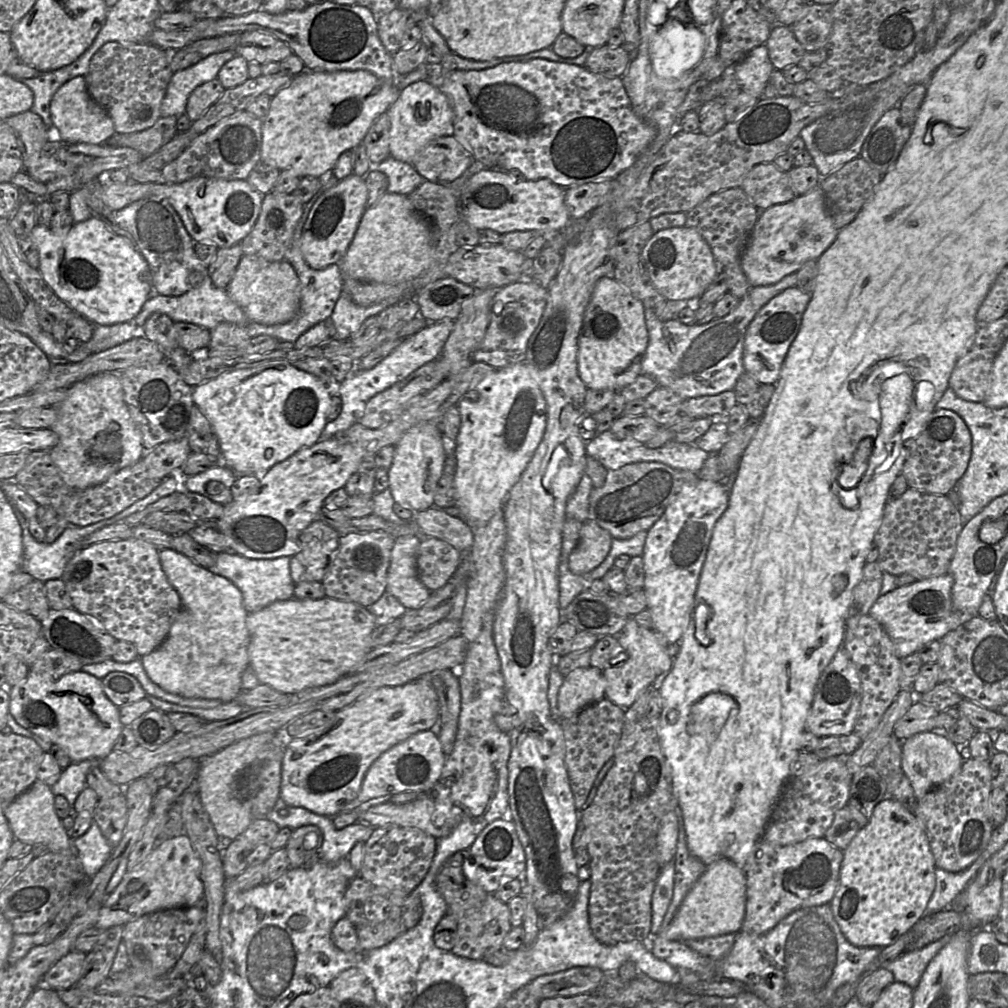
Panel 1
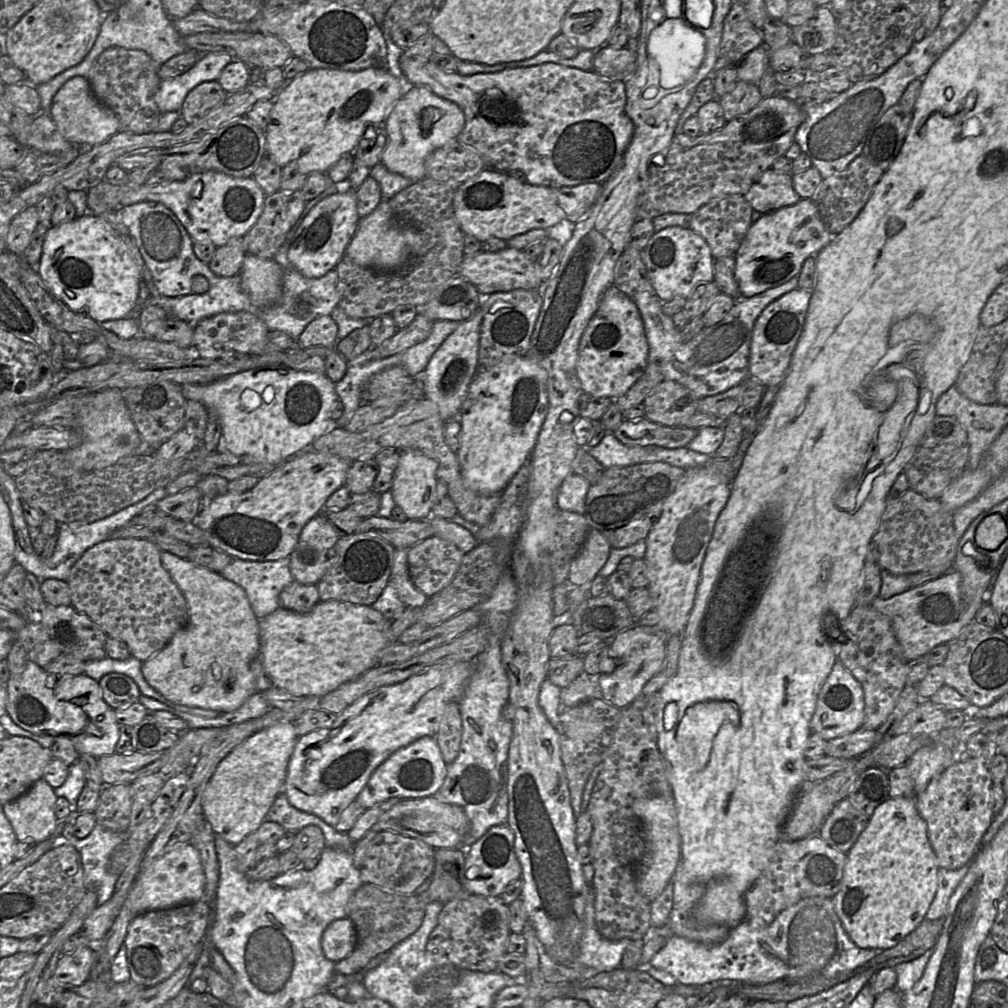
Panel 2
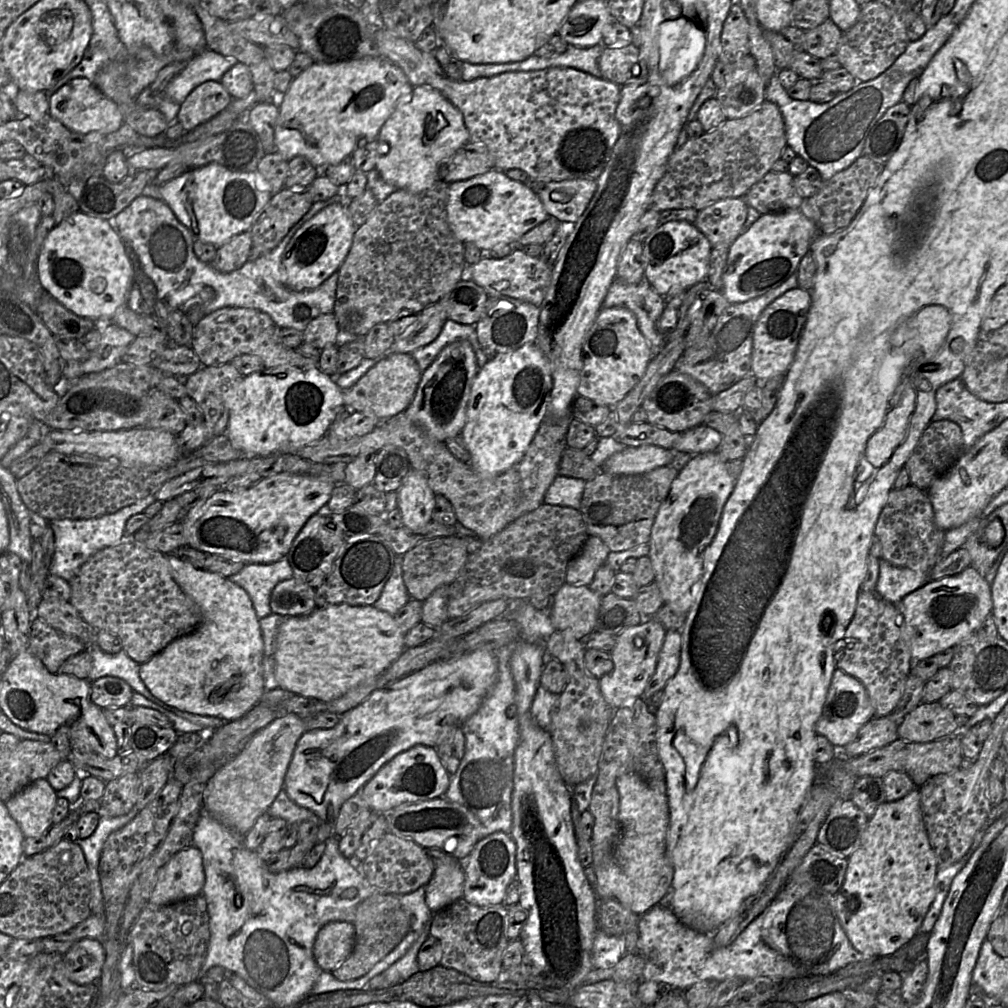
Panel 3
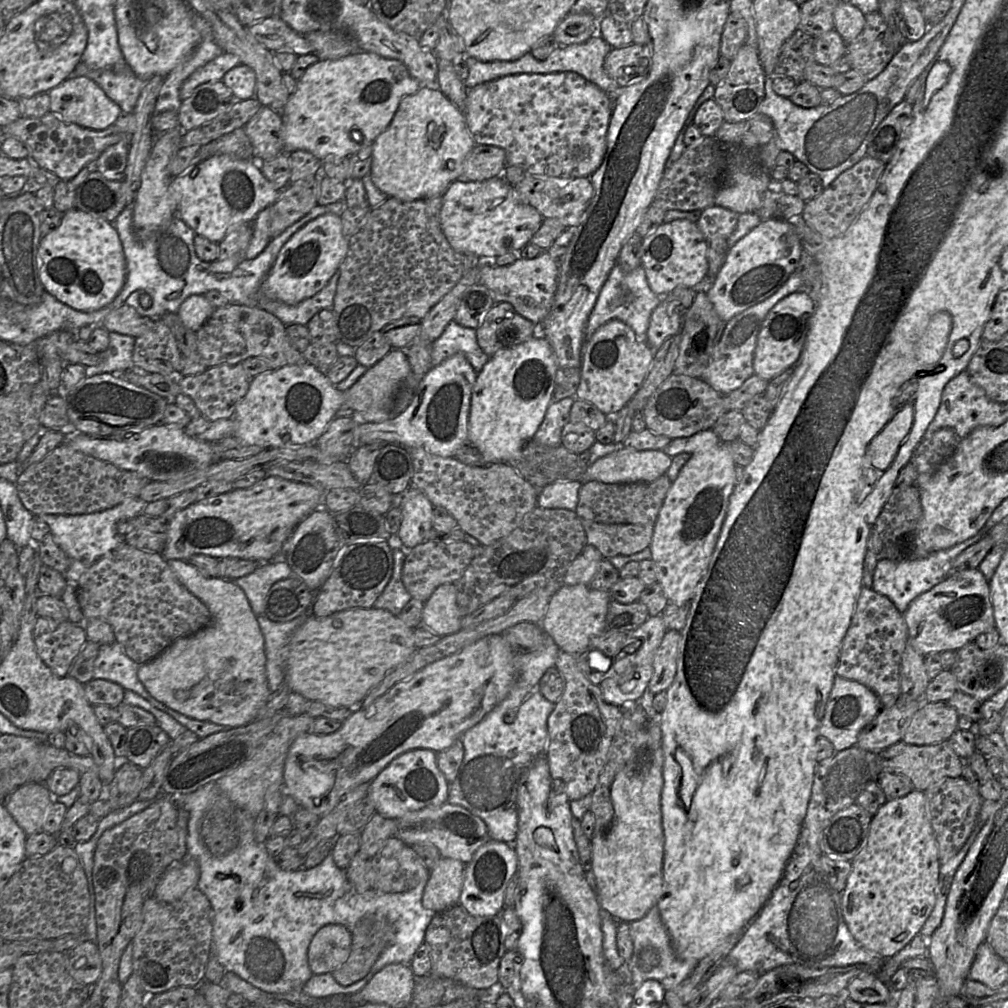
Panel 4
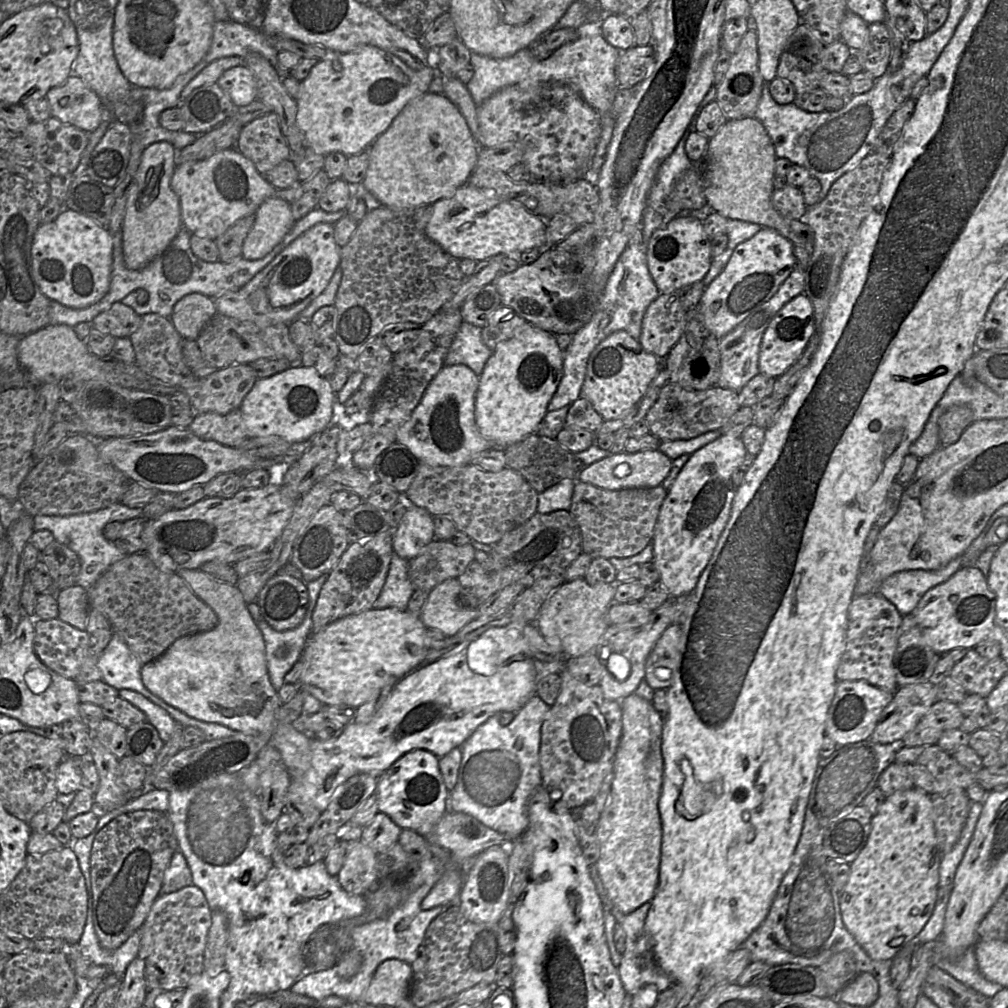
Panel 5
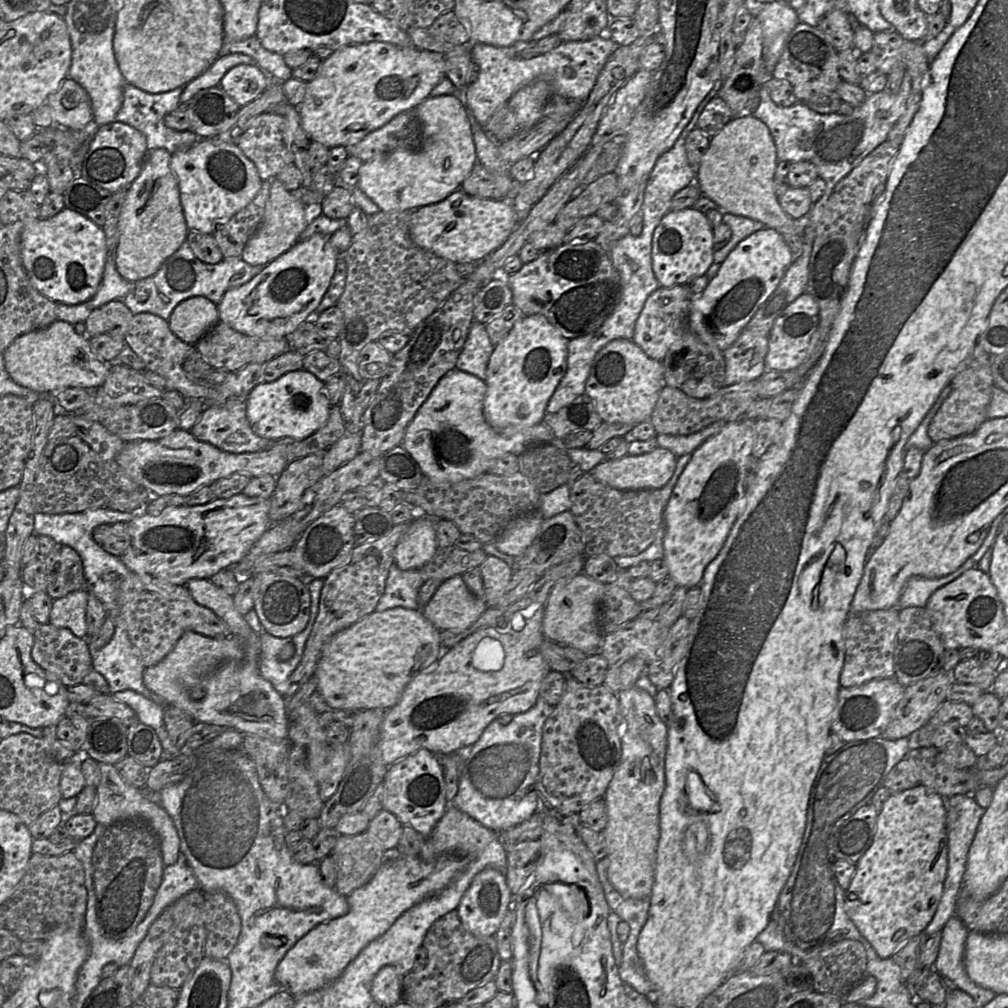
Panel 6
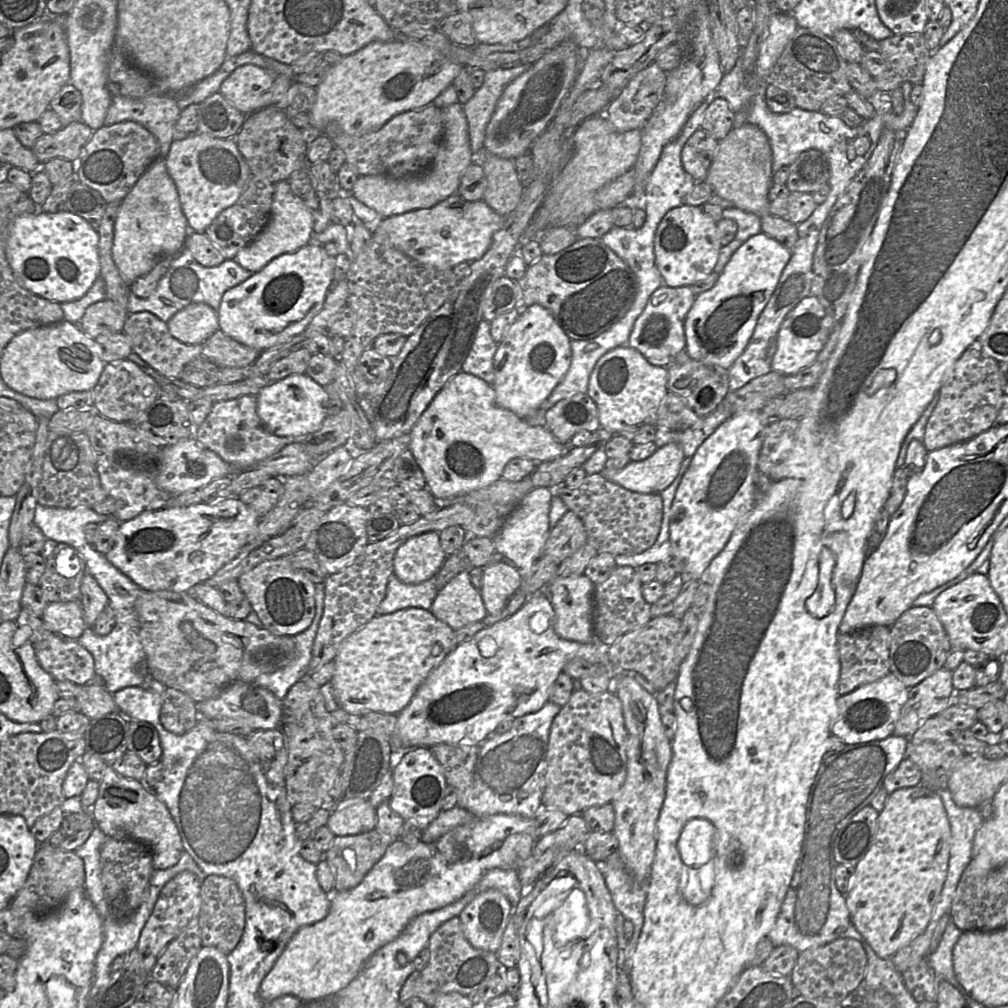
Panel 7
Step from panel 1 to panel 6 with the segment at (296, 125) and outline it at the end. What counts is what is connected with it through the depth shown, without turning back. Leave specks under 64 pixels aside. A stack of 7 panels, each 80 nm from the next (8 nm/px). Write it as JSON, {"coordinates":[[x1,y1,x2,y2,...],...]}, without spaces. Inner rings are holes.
{"coordinates":[[370,42,339,48,322,62,316,77,306,82,305,97,296,107,302,128,311,142,320,142,329,149,357,144,399,113,415,110,428,98,432,89,442,78,446,77,444,57,442,54,421,50,414,46,400,47,384,42]]}

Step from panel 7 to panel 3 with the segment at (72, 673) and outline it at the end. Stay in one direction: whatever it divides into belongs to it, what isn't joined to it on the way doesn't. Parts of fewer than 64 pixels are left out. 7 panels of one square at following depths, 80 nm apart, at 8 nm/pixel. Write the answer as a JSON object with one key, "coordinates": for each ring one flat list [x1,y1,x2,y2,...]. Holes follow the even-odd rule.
{"coordinates":[[40,617,31,624,29,651,52,674,57,674,63,662,69,657,86,648,80,639,57,631]]}

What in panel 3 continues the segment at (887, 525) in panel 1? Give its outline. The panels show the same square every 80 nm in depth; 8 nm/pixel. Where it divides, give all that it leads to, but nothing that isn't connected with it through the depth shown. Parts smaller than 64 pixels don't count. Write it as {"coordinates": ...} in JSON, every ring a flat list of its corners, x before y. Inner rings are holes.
{"coordinates":[[911,484,903,489,892,489,879,518,874,535,882,545,882,559,896,567,929,571,941,558,945,531,937,527,934,511,927,492]]}

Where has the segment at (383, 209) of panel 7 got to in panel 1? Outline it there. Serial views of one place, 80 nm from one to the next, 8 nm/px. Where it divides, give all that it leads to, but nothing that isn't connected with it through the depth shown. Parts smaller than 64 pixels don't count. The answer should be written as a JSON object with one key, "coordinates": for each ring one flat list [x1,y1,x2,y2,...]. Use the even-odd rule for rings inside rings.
{"coordinates":[[417,81,402,91,400,91,400,95,398,97,398,100,388,108,386,111,388,113,389,119,390,119,390,157,393,157,396,160,409,163,411,164,415,156,432,140,445,136,445,135,451,135,453,134,453,120,454,120,454,113,450,104,449,99,435,86,433,86,428,81]]}

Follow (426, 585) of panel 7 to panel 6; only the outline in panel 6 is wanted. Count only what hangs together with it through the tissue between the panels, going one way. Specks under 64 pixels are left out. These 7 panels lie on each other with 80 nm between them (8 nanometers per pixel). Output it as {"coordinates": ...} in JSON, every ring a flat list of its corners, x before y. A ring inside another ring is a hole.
{"coordinates":[[393,563,376,610,385,611,396,607,422,609,418,602,418,592,425,582,420,569,401,570]]}

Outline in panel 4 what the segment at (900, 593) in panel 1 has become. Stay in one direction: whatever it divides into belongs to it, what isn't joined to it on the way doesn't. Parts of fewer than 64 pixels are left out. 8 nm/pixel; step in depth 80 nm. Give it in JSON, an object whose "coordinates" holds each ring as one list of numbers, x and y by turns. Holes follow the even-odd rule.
{"coordinates":[[978,569,949,575,944,581,916,597,903,613,908,642,923,656,957,651,980,634,996,628,989,581]]}

